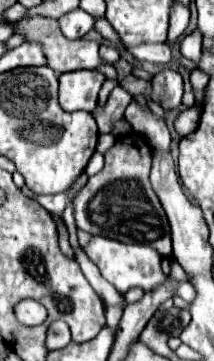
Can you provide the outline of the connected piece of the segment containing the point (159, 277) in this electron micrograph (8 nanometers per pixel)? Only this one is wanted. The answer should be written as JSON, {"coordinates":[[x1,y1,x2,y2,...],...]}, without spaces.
{"coordinates":[[92,236,88,246,84,246,82,250,100,268,102,276,120,294,126,294,130,288,142,288,144,292,150,292,150,290,162,286,164,282,168,282,168,276,164,276,164,272,160,268,162,254,156,252,152,246,146,246,146,244,124,244,124,242,118,242,118,240,104,238,104,236]]}

